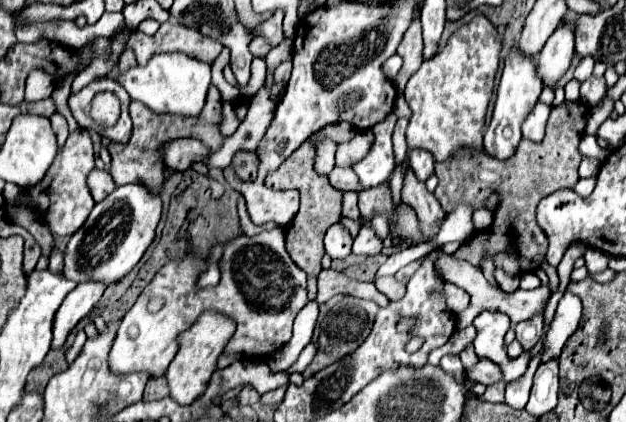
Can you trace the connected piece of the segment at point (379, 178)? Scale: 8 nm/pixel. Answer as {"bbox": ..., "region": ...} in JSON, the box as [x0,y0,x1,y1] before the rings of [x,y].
{"bbox":[351,112,397,189],"region":[[[392,112],[371,129],[375,135],[375,143],[373,143],[371,151],[367,153],[365,159],[361,159],[359,163],[355,163],[355,167],[351,167],[357,173],[357,177],[361,179],[363,189],[385,183],[389,179],[389,175],[393,173],[395,165],[393,165],[392,134],[397,119],[397,115]]]}

